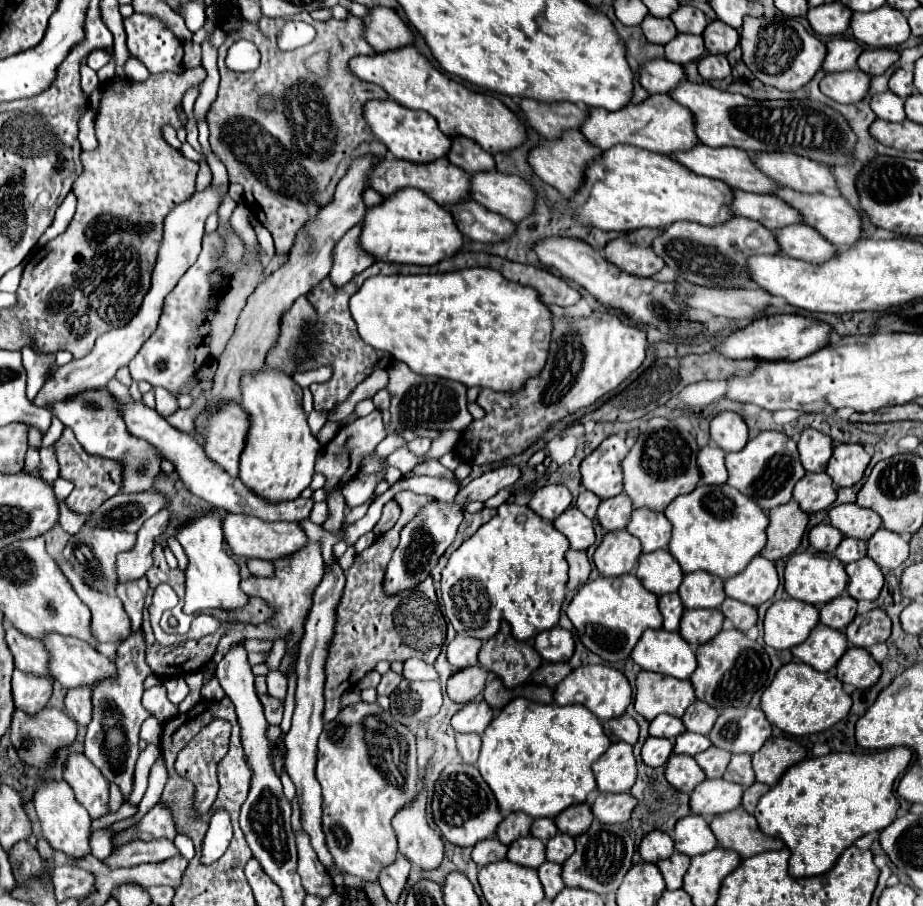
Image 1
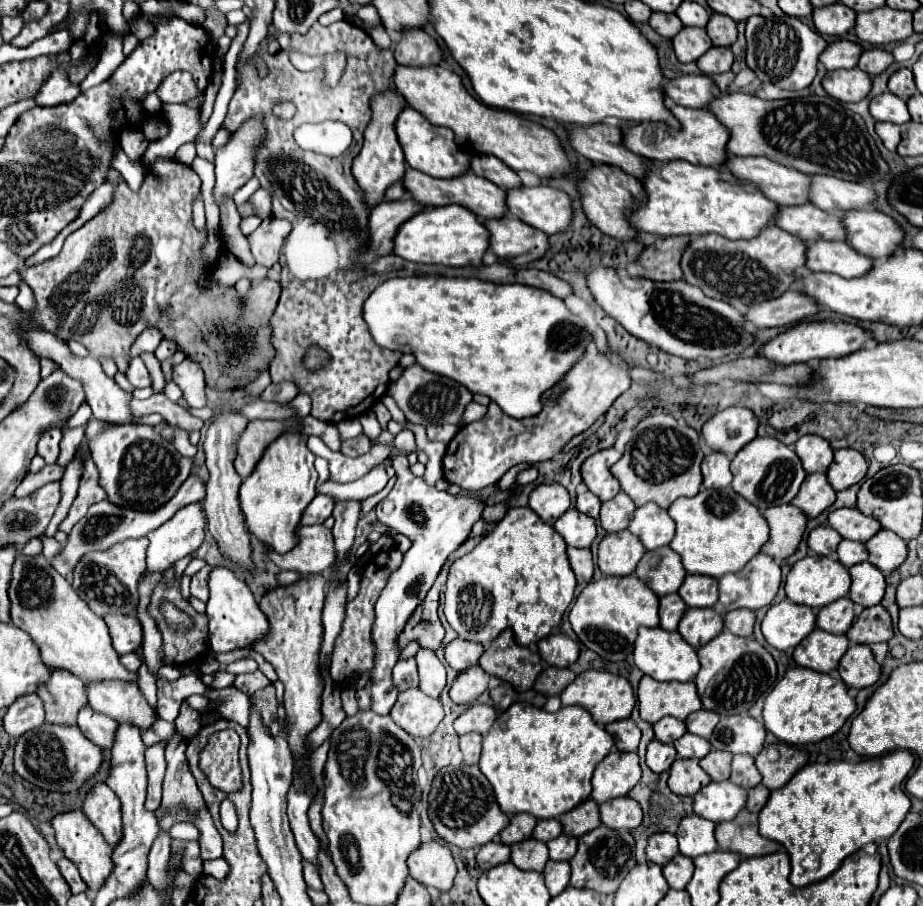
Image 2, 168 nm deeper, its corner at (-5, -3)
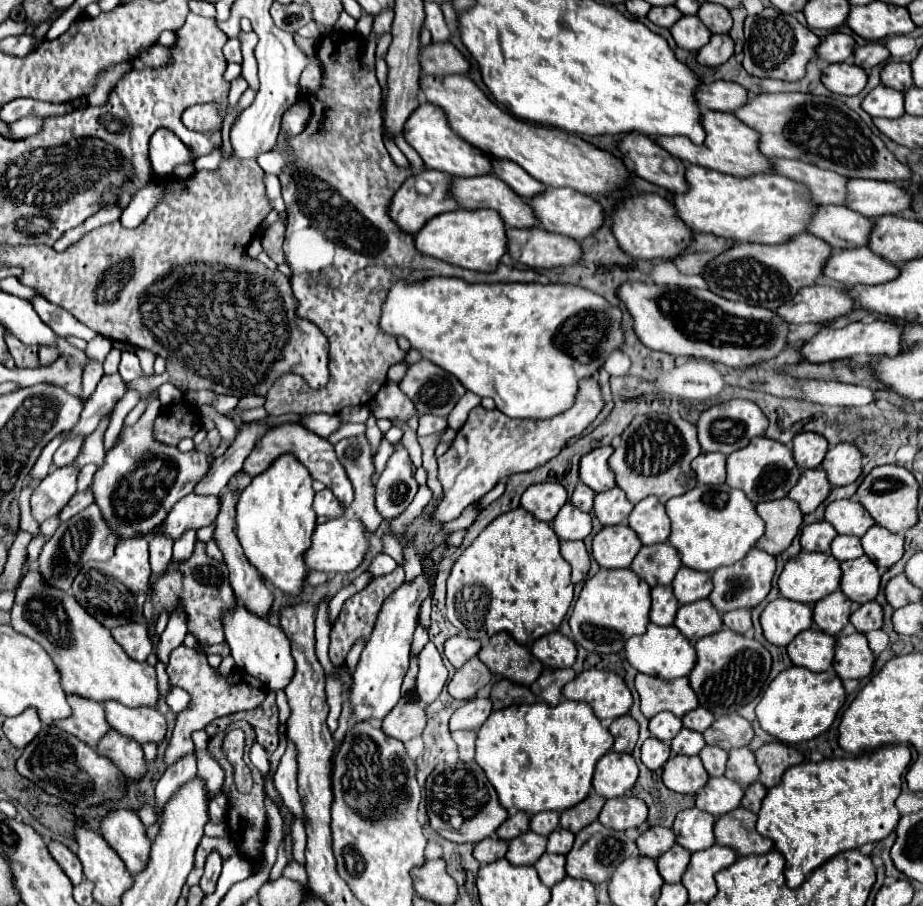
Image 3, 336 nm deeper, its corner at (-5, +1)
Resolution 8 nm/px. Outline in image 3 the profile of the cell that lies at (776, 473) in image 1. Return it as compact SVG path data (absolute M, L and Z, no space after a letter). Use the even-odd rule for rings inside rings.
M754 437L750 441L750 445L728 455L726 469L728 469L726 483L730 487L742 489L746 493L746 497L750 497L752 503L774 501L774 499L786 497L788 491L798 483L798 477L800 477L800 471L792 457L792 449L778 441L772 441L768 437Z

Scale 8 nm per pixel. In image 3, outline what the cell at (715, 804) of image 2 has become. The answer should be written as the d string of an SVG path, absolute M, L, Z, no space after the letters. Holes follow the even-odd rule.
M710 777L708 783L696 791L696 807L712 813L714 817L720 817L736 807L740 807L740 801L744 797L744 789L730 781L728 777Z

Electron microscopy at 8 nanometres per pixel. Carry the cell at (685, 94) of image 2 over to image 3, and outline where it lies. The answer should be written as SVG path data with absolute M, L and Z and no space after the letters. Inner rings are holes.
M714 81L714 83L702 85L696 97L698 97L698 103L704 109L732 113L732 111L740 109L748 101L748 89L744 89L738 83Z

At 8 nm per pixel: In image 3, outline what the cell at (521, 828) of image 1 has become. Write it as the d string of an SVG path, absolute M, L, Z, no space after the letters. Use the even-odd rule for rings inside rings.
M510 813L510 817L498 827L496 835L504 841L512 841L514 837L518 837L520 833L526 833L528 831L528 825L530 825L530 817L528 813Z

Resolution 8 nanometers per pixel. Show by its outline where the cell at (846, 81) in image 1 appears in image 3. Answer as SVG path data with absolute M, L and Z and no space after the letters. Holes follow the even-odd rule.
M834 63L822 73L822 83L828 91L836 95L858 95L866 87L866 73L858 65Z

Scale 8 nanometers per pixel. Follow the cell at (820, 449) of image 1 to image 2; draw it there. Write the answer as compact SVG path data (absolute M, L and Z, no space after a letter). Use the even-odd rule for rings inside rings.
M804 435L796 441L796 453L806 473L826 473L832 463L832 447L820 435Z

